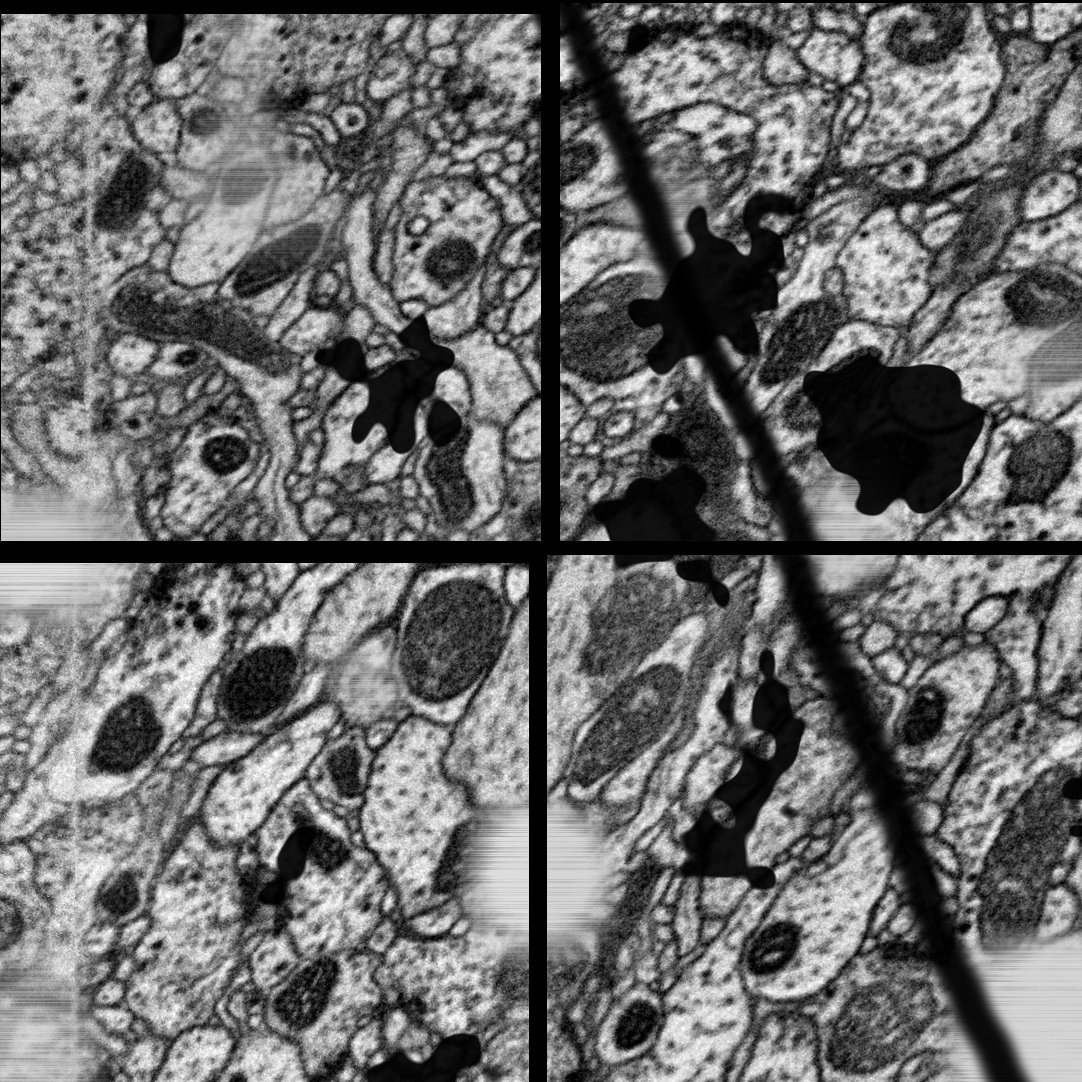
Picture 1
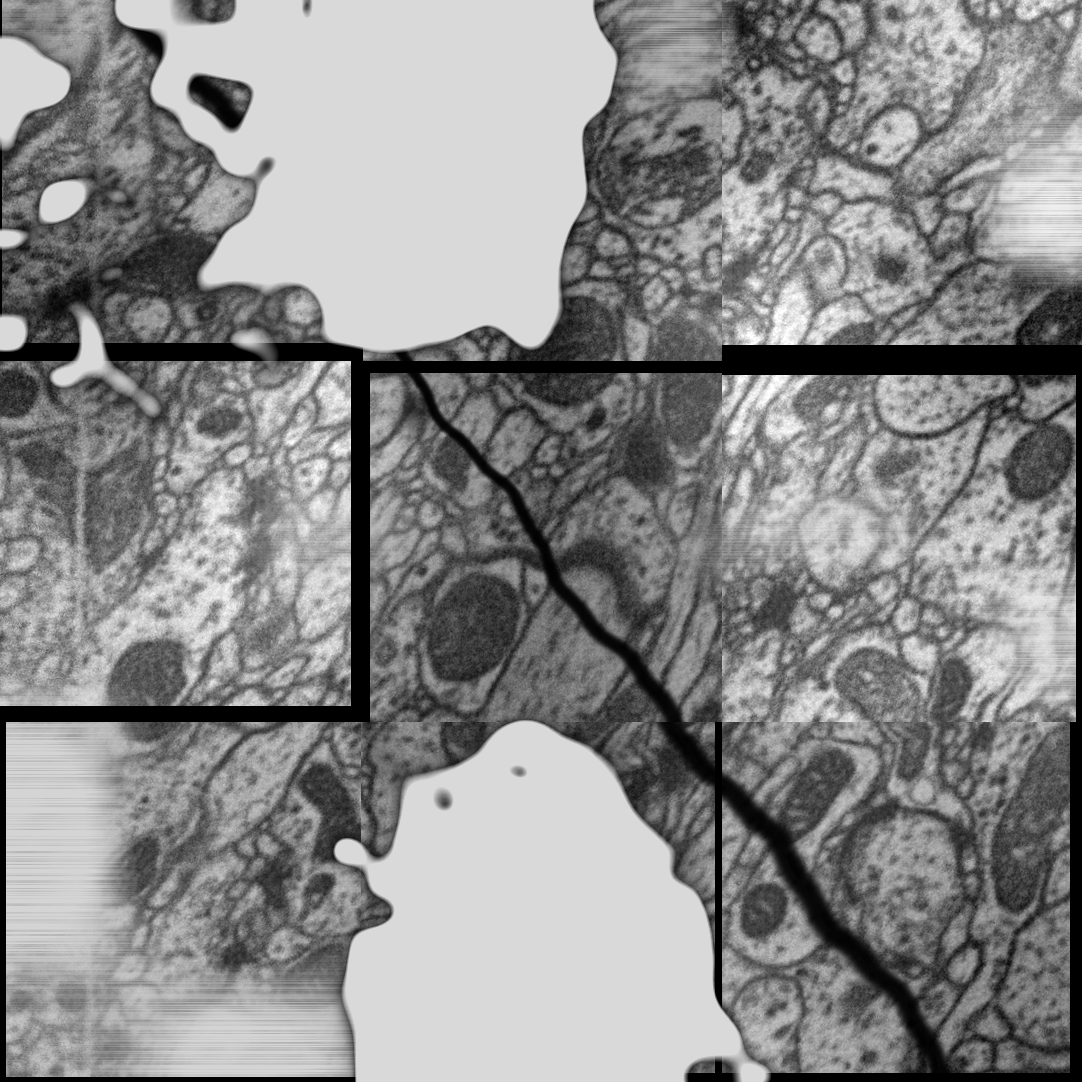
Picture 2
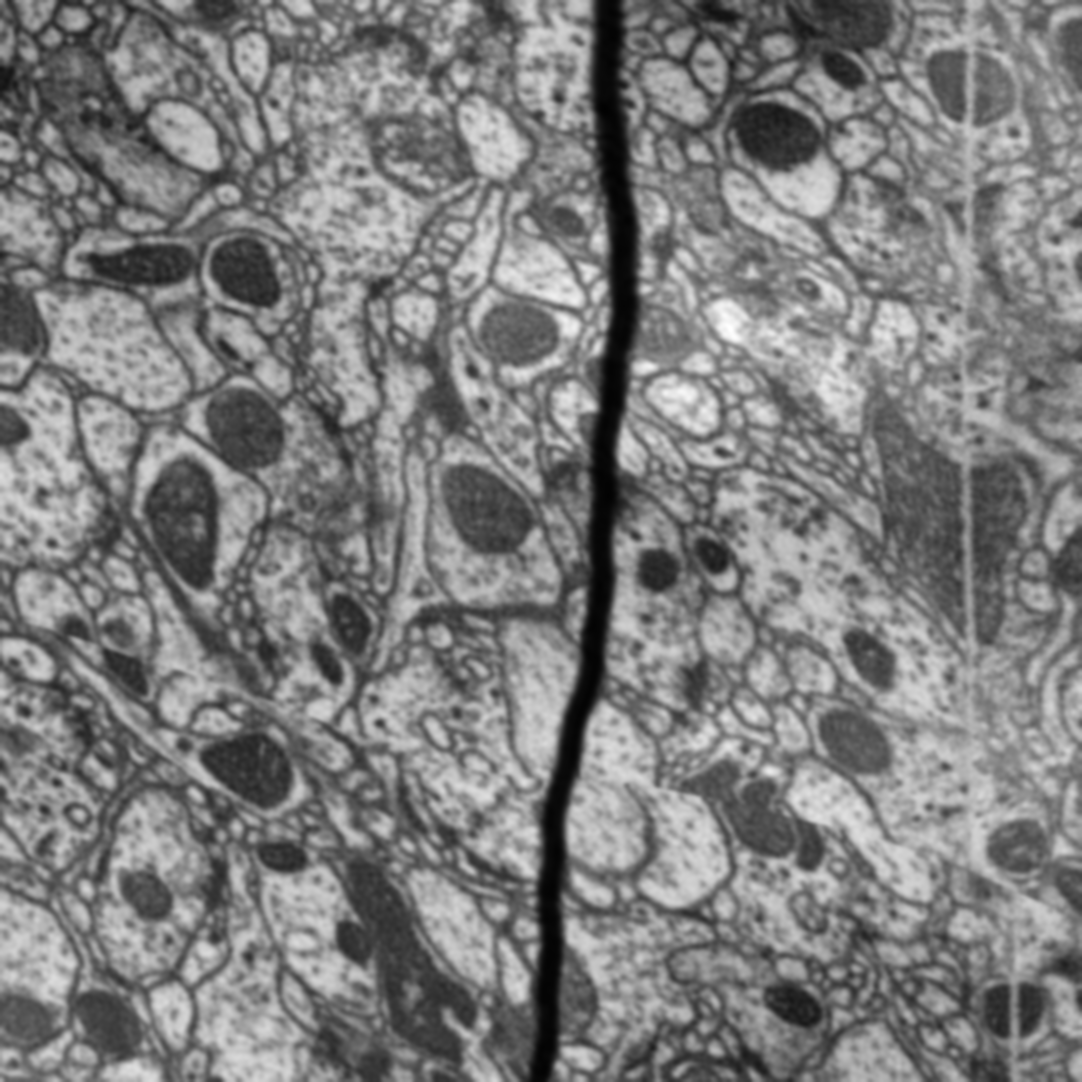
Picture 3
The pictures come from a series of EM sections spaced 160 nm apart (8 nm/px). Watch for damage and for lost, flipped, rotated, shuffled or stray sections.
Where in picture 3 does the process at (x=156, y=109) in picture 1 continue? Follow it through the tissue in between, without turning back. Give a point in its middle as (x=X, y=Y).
(x=858, y=141)

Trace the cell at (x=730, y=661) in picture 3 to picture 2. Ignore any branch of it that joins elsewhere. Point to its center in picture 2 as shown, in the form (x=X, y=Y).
(x=326, y=592)

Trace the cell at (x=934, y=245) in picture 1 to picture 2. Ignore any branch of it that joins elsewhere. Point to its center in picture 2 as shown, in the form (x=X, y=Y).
(x=964, y=200)

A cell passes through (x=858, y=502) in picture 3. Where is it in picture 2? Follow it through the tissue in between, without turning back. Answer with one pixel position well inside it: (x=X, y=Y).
(x=271, y=408)

